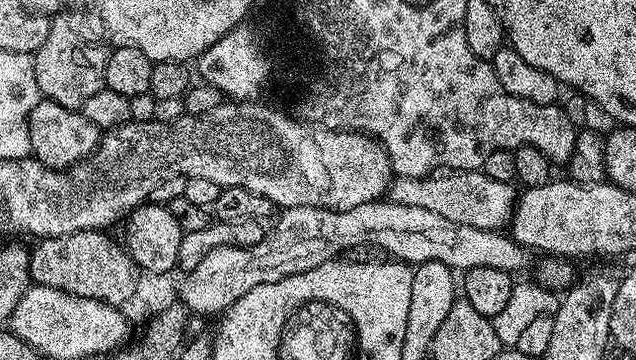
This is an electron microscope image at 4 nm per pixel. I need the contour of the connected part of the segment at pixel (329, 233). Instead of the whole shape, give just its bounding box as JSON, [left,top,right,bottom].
[180,207,367,316]

